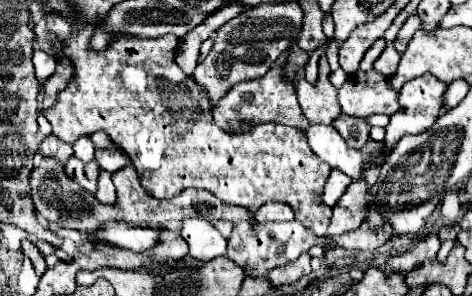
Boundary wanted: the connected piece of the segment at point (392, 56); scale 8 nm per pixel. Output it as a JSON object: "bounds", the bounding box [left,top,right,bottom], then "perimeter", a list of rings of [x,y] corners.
{"bounds":[373,44,399,78],"perimeter":[[[387,44],[387,48],[385,48],[383,54],[377,58],[377,62],[375,62],[373,68],[375,68],[379,74],[383,74],[385,78],[391,78],[391,76],[395,74],[397,66],[399,66],[399,52],[393,48],[393,44]]]}

